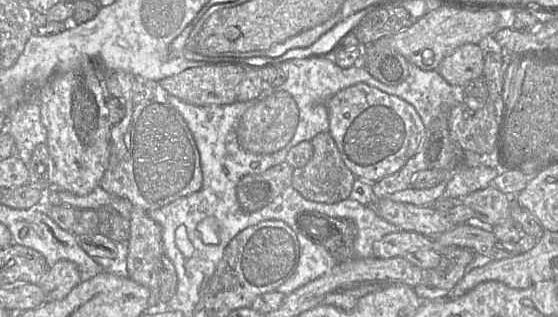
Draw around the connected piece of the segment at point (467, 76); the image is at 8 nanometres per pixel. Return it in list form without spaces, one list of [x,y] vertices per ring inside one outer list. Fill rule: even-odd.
[[[474,43],[461,45],[446,56],[436,70],[449,84],[462,89],[471,80],[483,76],[482,49]]]

